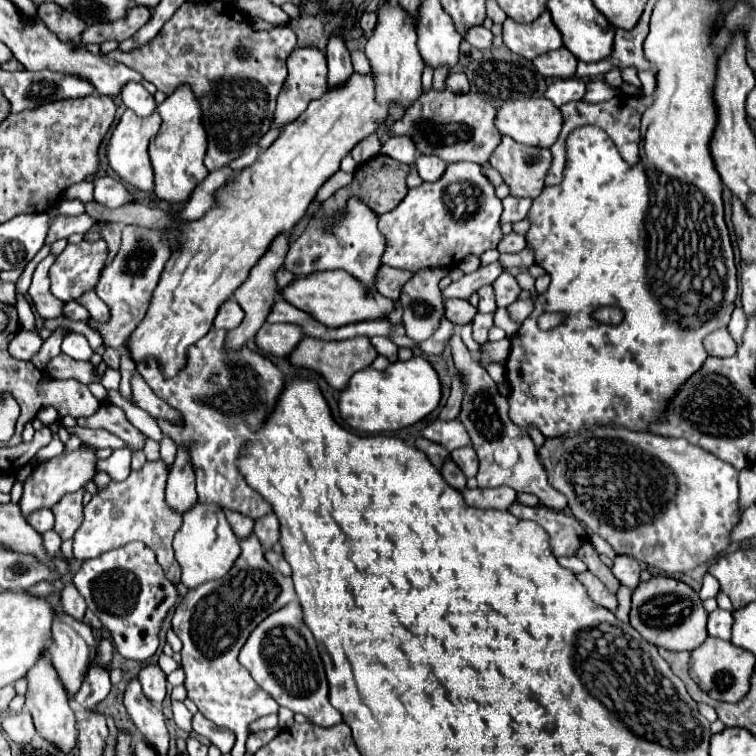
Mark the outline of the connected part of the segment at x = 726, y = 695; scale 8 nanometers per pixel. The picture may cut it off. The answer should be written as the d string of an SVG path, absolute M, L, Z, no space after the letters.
M707 637L701 647L691 651L691 677L695 683L713 699L737 703L749 691L749 677L753 675L755 655L741 647L735 647L731 641L721 641L715 637Z

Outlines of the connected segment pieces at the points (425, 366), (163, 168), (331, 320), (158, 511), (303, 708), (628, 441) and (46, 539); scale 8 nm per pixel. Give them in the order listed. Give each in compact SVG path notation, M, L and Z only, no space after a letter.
M411 357L409 361L397 361L385 371L367 367L357 371L349 387L339 397L339 411L343 421L357 433L389 433L409 427L427 417L441 401L441 381L437 371L425 357Z
M179 85L159 107L161 129L149 143L149 157L155 171L155 195L161 201L183 203L199 181L207 177L203 157L207 151L207 133L199 115L199 101L187 85Z
M335 269L335 271L319 271L307 277L295 279L291 285L283 289L283 299L291 305L307 311L311 317L321 321L327 327L343 327L359 321L373 321L373 319L387 319L395 311L395 301L383 297L377 291L371 291L361 281L353 279L349 273Z
M155 461L155 463L145 463L139 471L131 471L131 475L121 483L111 481L107 489L93 495L93 499L83 509L85 521L73 539L75 559L79 561L93 559L105 551L123 547L125 543L141 541L155 551L157 561L165 571L165 577L173 585L177 585L181 579L181 567L175 561L171 543L173 543L173 535L181 527L181 515L177 515L167 507L163 495L165 483L167 483L167 467L163 461Z
M297 601L271 613L249 635L239 653L239 663L251 673L255 683L267 691L281 707L293 713L303 713L311 723L321 727L333 727L341 723L339 711L329 703L329 687L325 669L311 631L303 625L303 611Z
M591 427L547 439L539 455L551 485L567 497L571 513L585 523L589 533L601 535L617 555L633 555L633 559L665 573L687 573L711 563L731 545L731 531L741 519L739 471L685 439L659 437L651 431Z
M47 531L47 533L43 533L43 545L45 545L45 549L51 553L51 555L59 555L59 551L61 551L61 539L59 539L59 535L55 533L55 531Z

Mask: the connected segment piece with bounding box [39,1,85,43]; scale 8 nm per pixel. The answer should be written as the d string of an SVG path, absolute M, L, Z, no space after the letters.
M47 1L43 5L39 5L39 19L49 27L49 31L53 31L63 43L77 39L83 31L85 31L85 23L71 15L69 11L65 11L63 7L59 7L53 1Z

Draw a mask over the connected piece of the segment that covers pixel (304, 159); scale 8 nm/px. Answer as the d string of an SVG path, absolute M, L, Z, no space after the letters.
M353 71L347 83L341 83L337 89L325 91L323 97L309 103L303 115L285 125L275 143L267 147L251 167L239 171L239 175L217 193L219 207L215 207L215 211L209 211L205 213L205 217L181 227L179 241L183 243L183 247L173 251L161 275L161 281L153 293L145 319L131 333L133 359L143 361L145 357L155 357L159 359L159 367L167 377L179 373L187 357L187 347L197 343L203 335L207 335L221 303L227 301L233 295L233 291L245 283L251 267L265 255L271 241L281 233L289 233L297 225L297 221L305 215L319 187L333 173L339 171L341 159L351 153L351 147L355 147L355 143L363 141L367 135L375 133L383 125L383 121L389 115L389 109L391 103L379 105L375 101L373 73L361 75Z

